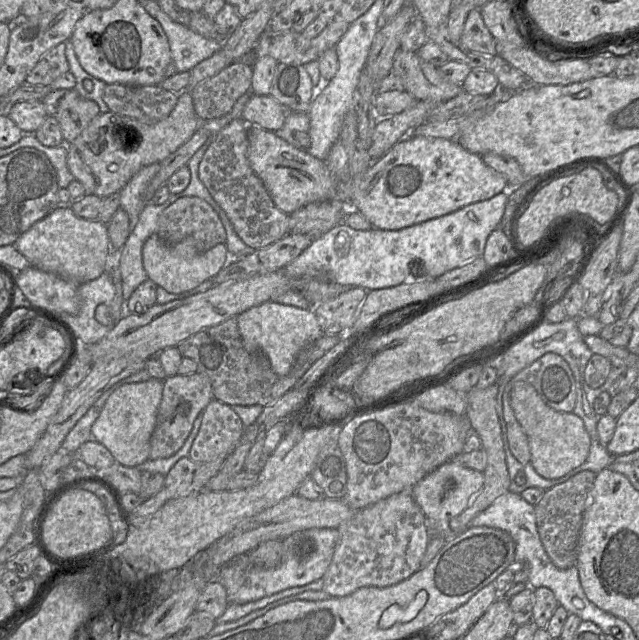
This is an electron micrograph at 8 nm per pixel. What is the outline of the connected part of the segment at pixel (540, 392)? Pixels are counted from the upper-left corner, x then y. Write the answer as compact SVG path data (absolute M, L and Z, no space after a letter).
M546 353L517 373L503 393L503 417L509 449L522 464L531 462L546 479L564 476L585 462L591 439L583 420L573 413L577 386L568 363L556 353Z

